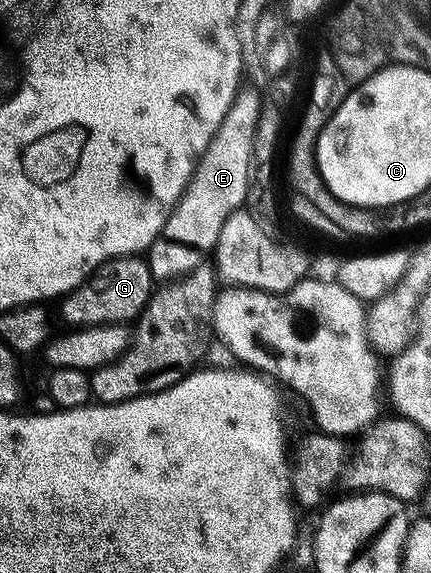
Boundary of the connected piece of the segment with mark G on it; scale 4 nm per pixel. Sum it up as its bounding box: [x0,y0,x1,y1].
[60,256,154,330]

